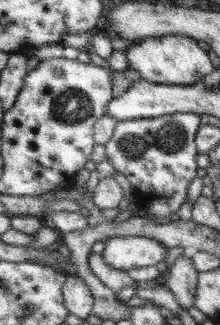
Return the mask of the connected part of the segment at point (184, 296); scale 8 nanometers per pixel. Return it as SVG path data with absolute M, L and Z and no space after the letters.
M186 252L178 257L168 269L169 275L165 285L168 286L179 306L189 308L194 306L196 299L196 284L198 272L194 267L194 261Z

